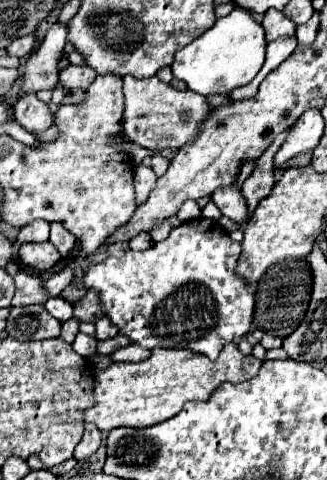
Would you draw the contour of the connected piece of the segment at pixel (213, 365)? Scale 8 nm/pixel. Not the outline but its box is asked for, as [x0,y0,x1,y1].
[85,343,263,431]

